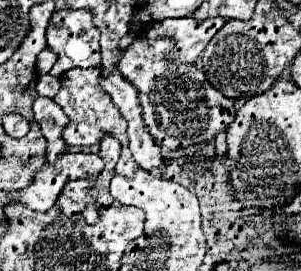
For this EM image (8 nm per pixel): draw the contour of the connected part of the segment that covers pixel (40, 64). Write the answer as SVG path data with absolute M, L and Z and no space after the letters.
M46 48L42 54L38 54L36 68L38 68L40 74L46 74L46 72L50 72L50 68L54 66L54 62L56 62L56 54L54 54L50 48Z

